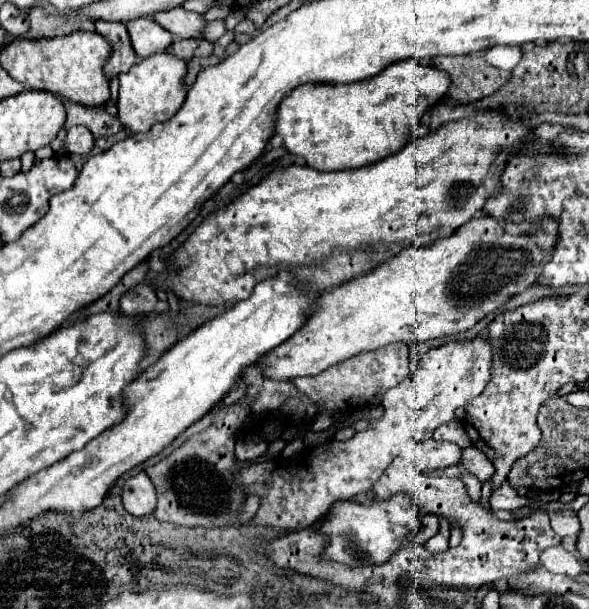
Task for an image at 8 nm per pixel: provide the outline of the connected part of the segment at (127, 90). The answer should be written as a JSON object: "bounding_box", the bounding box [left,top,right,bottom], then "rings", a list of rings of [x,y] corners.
{"bounding_box":[118,51,188,133],"rings":[[[164,51],[138,59],[128,73],[118,75],[118,81],[120,81],[118,119],[120,123],[132,133],[140,133],[140,131],[148,131],[154,123],[160,123],[172,117],[186,99],[188,89],[184,83],[184,75],[186,75],[186,63]]]}

